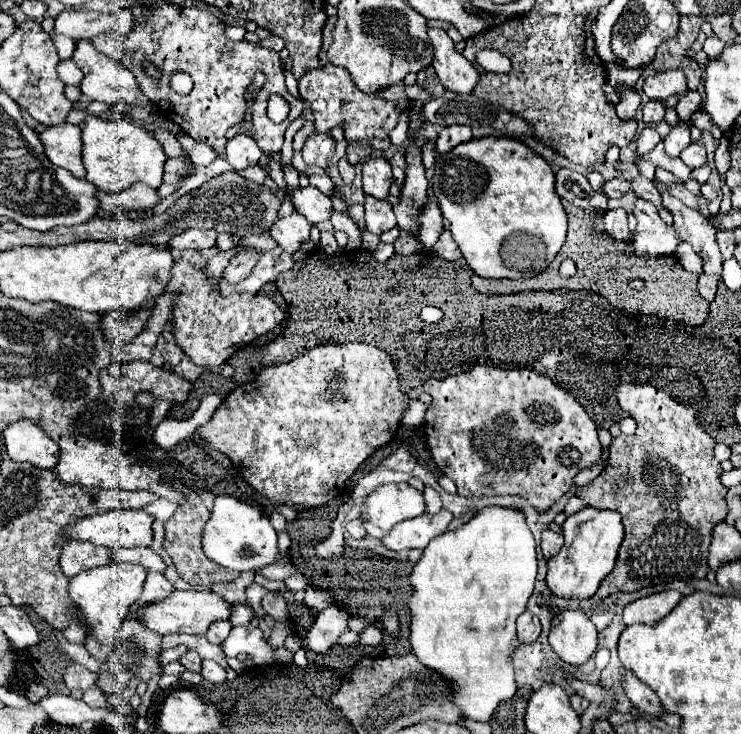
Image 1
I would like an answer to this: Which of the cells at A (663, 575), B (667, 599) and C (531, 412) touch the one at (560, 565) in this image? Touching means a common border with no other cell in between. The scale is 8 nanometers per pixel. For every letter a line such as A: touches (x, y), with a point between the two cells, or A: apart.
A: touches (619, 546)
B: apart
C: apart

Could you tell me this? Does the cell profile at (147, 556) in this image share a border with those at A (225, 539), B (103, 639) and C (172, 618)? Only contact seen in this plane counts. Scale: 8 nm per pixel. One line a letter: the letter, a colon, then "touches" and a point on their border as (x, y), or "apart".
A: apart
B: touches (131, 563)
C: apart

